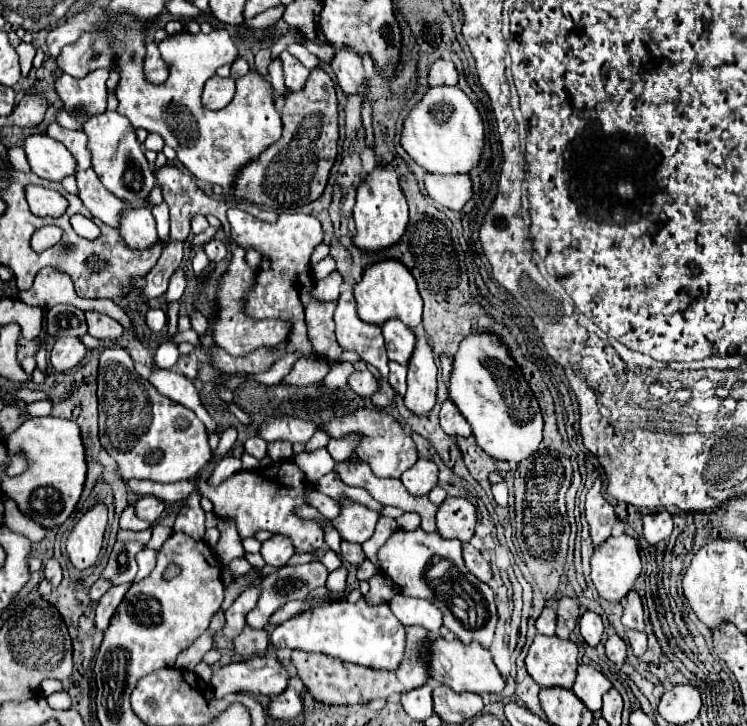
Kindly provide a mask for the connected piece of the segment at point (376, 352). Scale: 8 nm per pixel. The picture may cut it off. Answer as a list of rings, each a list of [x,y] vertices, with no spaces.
[[[344,285],[342,287],[342,295],[338,299],[338,305],[336,305],[336,311],[334,311],[334,323],[336,323],[336,339],[338,339],[338,345],[346,351],[354,351],[360,355],[360,359],[364,359],[366,363],[374,365],[378,371],[380,371],[380,381],[378,381],[378,393],[372,393],[372,403],[380,409],[388,409],[394,401],[394,391],[392,387],[388,385],[388,357],[386,357],[386,347],[384,347],[384,337],[382,337],[382,331],[380,327],[376,325],[368,325],[364,321],[360,321],[360,317],[356,315],[356,301],[354,301],[354,295],[352,295],[352,287],[350,285]]]

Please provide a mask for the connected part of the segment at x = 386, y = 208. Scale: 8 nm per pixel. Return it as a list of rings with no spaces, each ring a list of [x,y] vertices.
[[[378,165],[370,175],[366,175],[366,181],[358,185],[352,217],[358,231],[352,241],[362,251],[378,253],[382,249],[396,245],[396,241],[400,241],[400,237],[408,227],[408,205],[406,205],[404,193],[400,191],[398,177],[390,165]]]

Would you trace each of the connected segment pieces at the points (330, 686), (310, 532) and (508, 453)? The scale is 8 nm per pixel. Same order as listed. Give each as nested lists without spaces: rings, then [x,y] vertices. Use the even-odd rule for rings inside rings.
[[[408,627],[406,631],[406,655],[398,671],[374,671],[366,669],[360,665],[350,665],[342,663],[332,657],[324,655],[310,655],[304,651],[294,651],[292,653],[292,663],[298,671],[298,677],[306,685],[306,689],[312,693],[314,699],[328,703],[328,705],[354,705],[354,703],[368,703],[372,699],[388,699],[390,695],[410,691],[414,687],[424,685],[430,675],[428,675],[428,663],[426,663],[426,635],[428,631],[424,627]]]
[[[282,461],[274,463],[268,469],[258,469],[258,471],[238,471],[224,479],[218,487],[210,485],[208,479],[212,475],[212,465],[206,465],[196,477],[176,481],[176,483],[150,483],[150,481],[128,481],[128,487],[136,497],[140,495],[154,495],[160,497],[162,501],[176,503],[176,501],[186,501],[192,491],[196,491],[202,497],[208,497],[214,503],[214,513],[218,517],[234,517],[238,525],[240,537],[254,537],[256,531],[268,529],[274,533],[282,533],[286,537],[292,537],[294,547],[298,553],[306,553],[310,549],[324,547],[324,531],[318,523],[314,521],[302,521],[294,515],[296,505],[304,505],[304,493],[308,491],[310,483],[306,477],[300,473],[298,465],[292,461]],[[270,477],[270,479],[268,479]]]
[[[488,331],[468,333],[462,339],[458,353],[452,359],[452,365],[454,365],[454,369],[452,369],[452,375],[448,381],[448,397],[458,407],[458,411],[464,415],[464,419],[470,423],[472,435],[474,435],[478,447],[482,451],[486,451],[492,459],[508,461],[508,463],[520,463],[522,459],[530,457],[542,441],[544,421],[542,421],[540,405],[538,405],[534,391],[530,389],[528,381],[524,379],[524,373],[512,359],[510,351],[502,343],[502,339]]]

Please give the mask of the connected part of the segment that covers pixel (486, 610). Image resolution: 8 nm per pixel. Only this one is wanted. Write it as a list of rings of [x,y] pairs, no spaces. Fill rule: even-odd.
[[[398,529],[394,535],[390,535],[390,539],[380,547],[378,551],[378,561],[380,561],[380,569],[384,573],[388,573],[388,577],[400,587],[400,591],[404,595],[410,595],[410,597],[424,597],[428,601],[432,601],[436,607],[442,609],[444,613],[444,625],[454,631],[458,635],[458,639],[462,643],[472,643],[472,641],[478,641],[482,647],[490,647],[492,643],[492,637],[494,637],[494,627],[496,627],[496,621],[498,621],[498,615],[496,615],[496,603],[494,603],[494,593],[492,589],[478,581],[464,565],[462,561],[462,543],[456,541],[456,539],[442,539],[440,533],[426,533],[424,529],[416,529],[416,531],[402,531]],[[442,559],[448,559],[448,579],[442,579],[446,575],[446,571],[438,573],[434,571],[434,567],[442,561]]]

